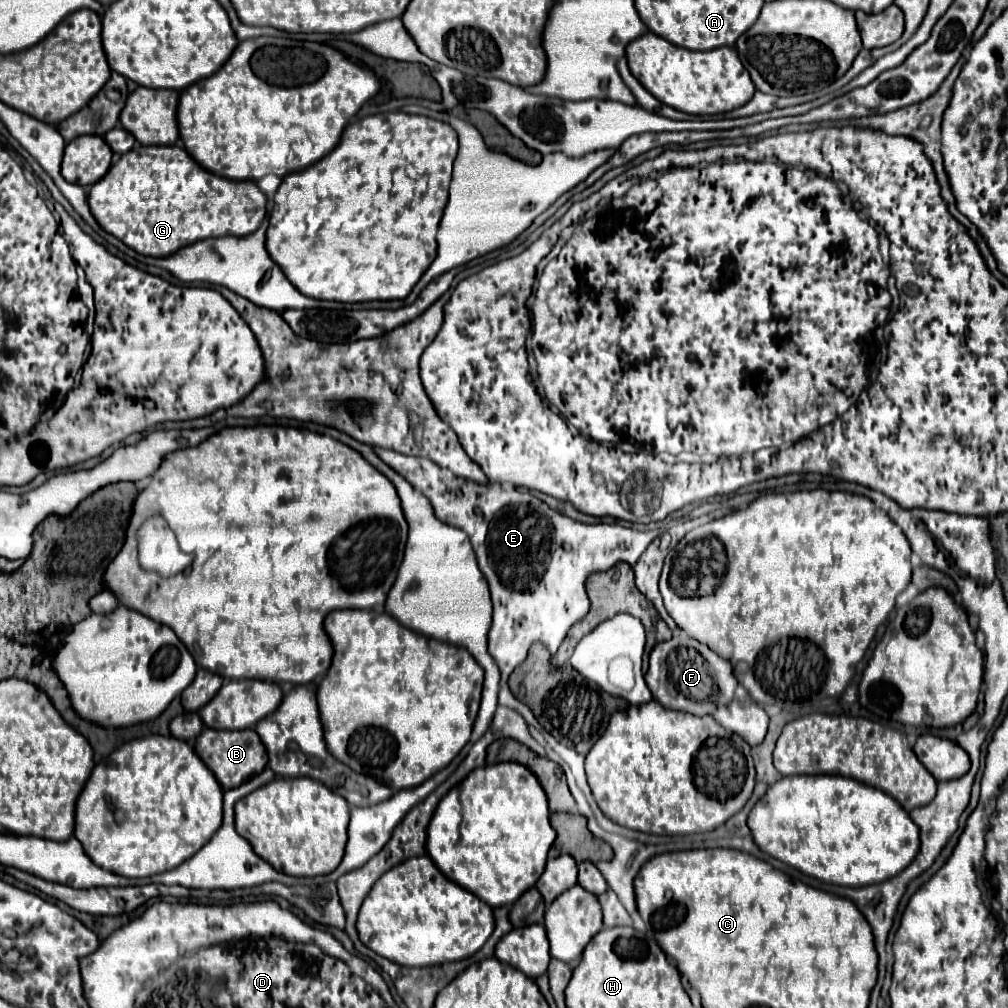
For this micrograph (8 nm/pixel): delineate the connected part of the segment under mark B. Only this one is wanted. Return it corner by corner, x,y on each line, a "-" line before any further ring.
204,729
202,735
196,739
194,745
200,759
208,765
208,769
216,775
222,789
238,787
246,779
262,773
262,769
268,765
268,753
254,729
242,729
242,731
218,731
218,729

